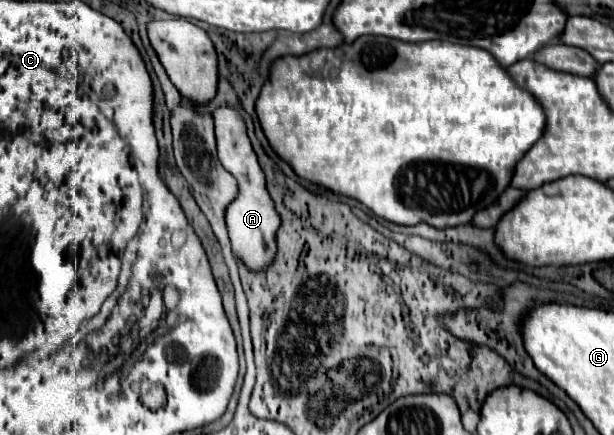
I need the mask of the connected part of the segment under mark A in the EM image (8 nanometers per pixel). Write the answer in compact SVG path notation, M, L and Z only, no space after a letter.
M220 107L214 113L214 127L216 127L216 141L218 141L218 159L240 183L238 199L226 209L226 223L228 223L228 233L232 241L232 251L240 261L244 261L244 265L248 265L248 269L264 271L268 269L268 265L272 265L272 261L276 261L276 253L278 253L276 231L280 229L280 215L272 205L272 197L266 189L264 173L258 165L256 153L250 145L250 139L246 135L246 127L240 115L234 109Z

